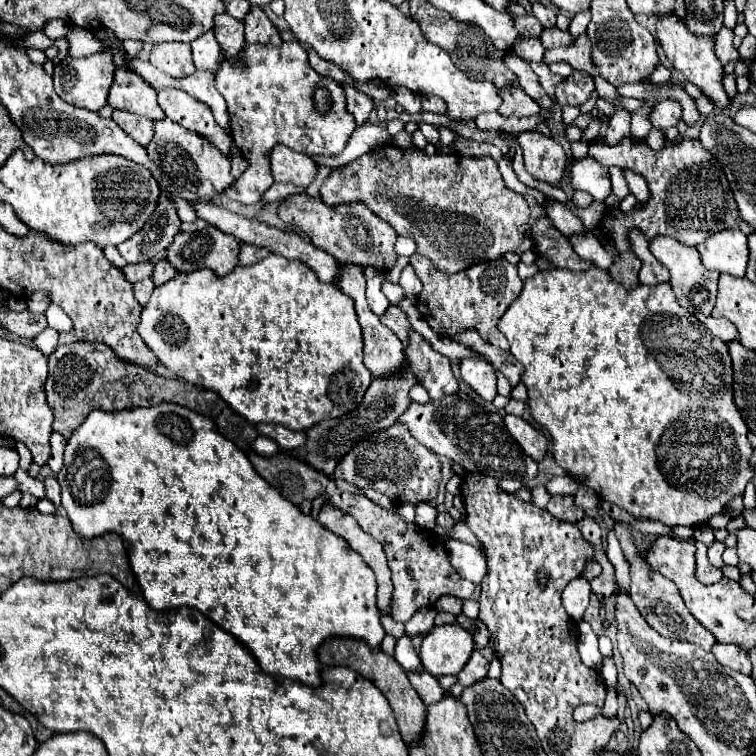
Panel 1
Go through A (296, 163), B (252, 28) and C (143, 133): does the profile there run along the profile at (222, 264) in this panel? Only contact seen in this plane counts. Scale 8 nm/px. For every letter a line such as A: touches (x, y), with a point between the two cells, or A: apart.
A: apart
B: apart
C: apart

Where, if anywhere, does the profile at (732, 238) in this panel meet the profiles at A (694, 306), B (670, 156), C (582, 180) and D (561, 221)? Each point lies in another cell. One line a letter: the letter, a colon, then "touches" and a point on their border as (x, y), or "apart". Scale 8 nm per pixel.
A: touches (703, 262)
B: touches (720, 231)
C: apart
D: apart

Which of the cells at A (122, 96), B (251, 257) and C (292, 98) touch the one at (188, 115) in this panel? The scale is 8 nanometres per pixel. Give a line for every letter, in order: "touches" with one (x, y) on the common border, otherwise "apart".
A: touches (159, 105)
B: apart
C: touches (230, 135)

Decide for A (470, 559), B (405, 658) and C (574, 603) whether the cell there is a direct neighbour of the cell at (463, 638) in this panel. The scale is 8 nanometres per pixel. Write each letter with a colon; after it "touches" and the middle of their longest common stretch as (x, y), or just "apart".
A: apart
B: touches (420, 660)
C: apart

